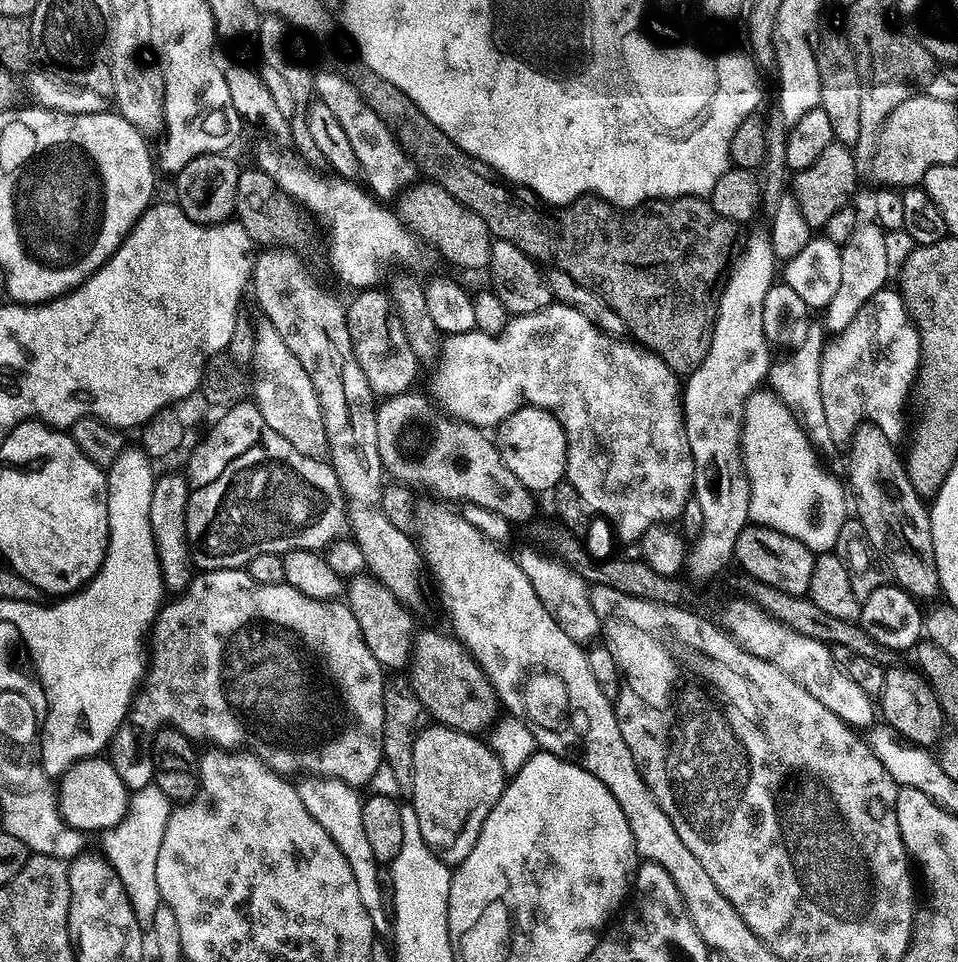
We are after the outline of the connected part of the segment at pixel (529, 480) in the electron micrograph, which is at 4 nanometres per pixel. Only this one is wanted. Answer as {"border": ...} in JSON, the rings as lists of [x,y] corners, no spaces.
{"border":[[[525,406],[510,414],[494,432],[494,443],[500,451],[506,470],[522,482],[522,486],[533,494],[551,493],[565,479],[568,471],[568,443],[566,434],[552,412],[544,408]]]}

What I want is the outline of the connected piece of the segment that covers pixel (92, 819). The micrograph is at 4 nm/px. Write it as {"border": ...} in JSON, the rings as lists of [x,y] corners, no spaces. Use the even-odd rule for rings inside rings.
{"border":[[[111,759],[79,760],[63,769],[61,776],[64,777],[58,780],[58,799],[60,813],[66,823],[85,834],[103,834],[118,822],[122,822],[128,809],[130,790],[124,785],[122,778],[118,778],[118,770],[114,770]]]}

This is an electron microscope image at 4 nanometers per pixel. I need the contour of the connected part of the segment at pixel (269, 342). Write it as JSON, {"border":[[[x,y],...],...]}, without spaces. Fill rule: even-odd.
{"border":[[[264,322],[257,327],[250,364],[256,367],[254,403],[262,418],[266,418],[266,426],[278,430],[298,454],[306,454],[315,460],[325,459],[329,455],[328,434],[314,382],[310,382],[310,374],[302,370],[302,362],[290,354],[286,342],[282,342],[282,334],[278,334],[272,324]]]}

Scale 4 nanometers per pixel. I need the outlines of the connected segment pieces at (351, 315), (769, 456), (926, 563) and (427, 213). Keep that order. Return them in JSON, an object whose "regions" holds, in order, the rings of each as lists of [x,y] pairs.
{"regions":[[[[379,287],[357,291],[352,301],[347,301],[348,329],[350,342],[366,382],[370,382],[377,397],[387,398],[409,391],[416,380],[418,361],[414,350],[410,350],[410,338],[406,338],[404,324],[387,291]]],[[[757,390],[749,397],[745,404],[742,446],[750,488],[749,521],[798,538],[813,554],[833,551],[838,530],[842,530],[842,522],[850,516],[845,485],[841,481],[840,485],[820,465],[821,457],[775,392]]],[[[869,424],[861,425],[852,436],[848,452],[848,480],[847,487],[854,497],[854,516],[862,522],[866,530],[866,538],[872,545],[873,553],[880,556],[888,563],[887,571],[892,571],[891,579],[899,587],[911,594],[918,602],[932,600],[935,596],[941,595],[940,579],[938,578],[938,566],[934,562],[934,538],[930,530],[930,508],[922,499],[922,496],[915,492],[914,486],[908,477],[905,468],[905,461],[902,456],[896,453],[894,442]]],[[[431,182],[413,183],[411,188],[400,193],[394,211],[418,240],[425,242],[431,249],[437,248],[450,263],[460,268],[487,269],[494,239],[492,231],[486,222],[482,222],[482,218],[478,218],[478,214],[474,214],[474,210],[462,206],[462,202],[446,194],[442,186]]]]}

